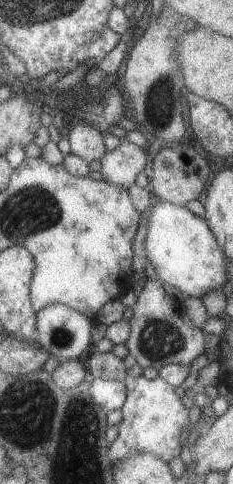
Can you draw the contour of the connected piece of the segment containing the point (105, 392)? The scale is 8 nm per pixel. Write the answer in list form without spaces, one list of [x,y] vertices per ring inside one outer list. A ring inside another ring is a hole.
[[[92,378],[89,380],[89,394],[105,413],[120,410],[126,397],[125,383],[120,380]]]

